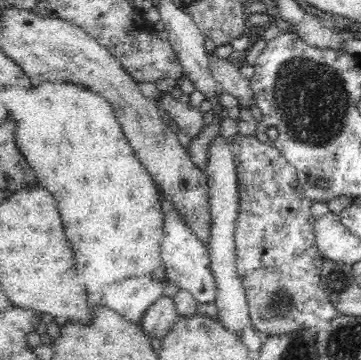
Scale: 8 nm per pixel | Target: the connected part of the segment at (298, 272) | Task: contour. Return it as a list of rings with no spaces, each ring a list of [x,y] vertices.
[[[239,132],[230,138],[231,151],[234,153],[235,166],[237,169],[238,176],[238,193],[239,193],[239,214],[236,218],[235,227],[235,255],[236,255],[236,266],[237,275],[242,281],[242,286],[246,291],[247,304],[249,307],[249,318],[251,326],[254,327],[261,336],[268,335],[283,335],[291,333],[300,329],[314,329],[318,332],[322,330],[330,321],[335,320],[339,313],[335,310],[332,302],[326,296],[324,289],[321,285],[321,274],[323,256],[320,254],[317,248],[315,240],[315,220],[312,215],[312,206],[314,201],[310,201],[304,193],[304,188],[299,182],[297,177],[297,169],[291,166],[287,158],[280,153],[277,148],[264,143],[264,141],[258,140],[256,135],[241,135]]]

